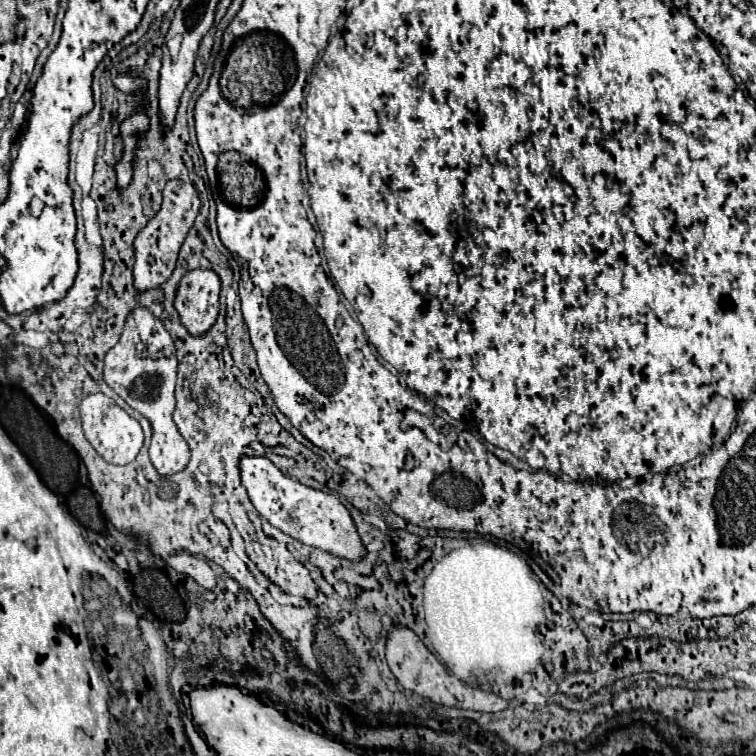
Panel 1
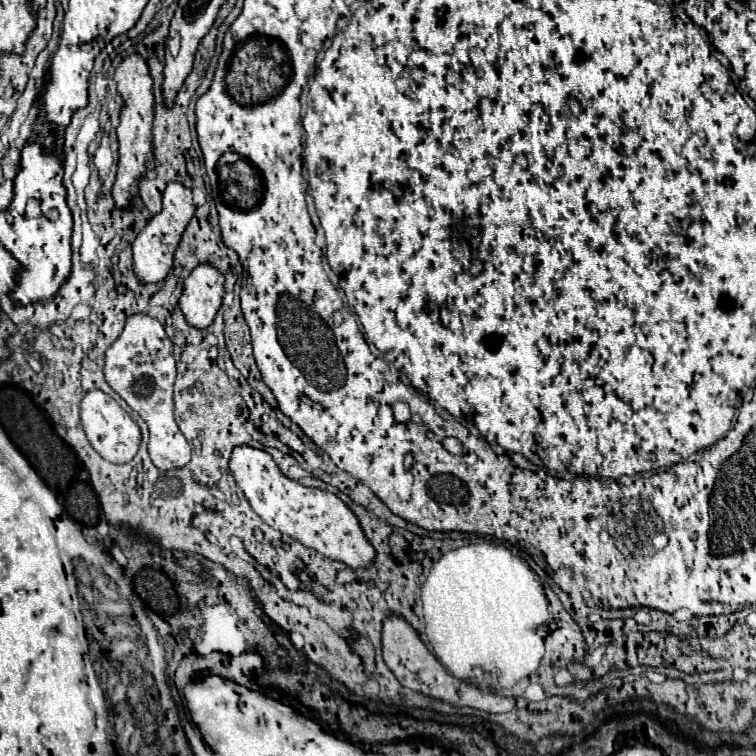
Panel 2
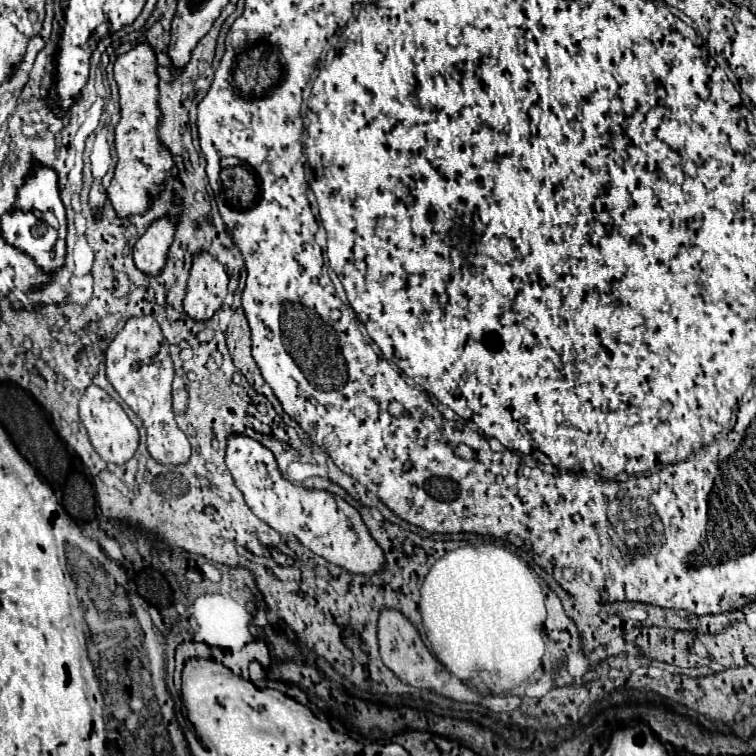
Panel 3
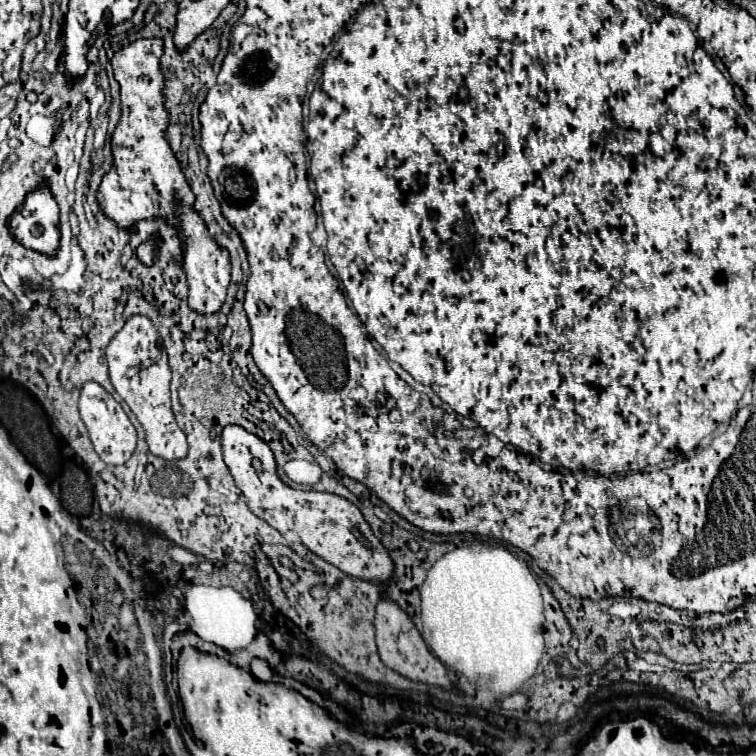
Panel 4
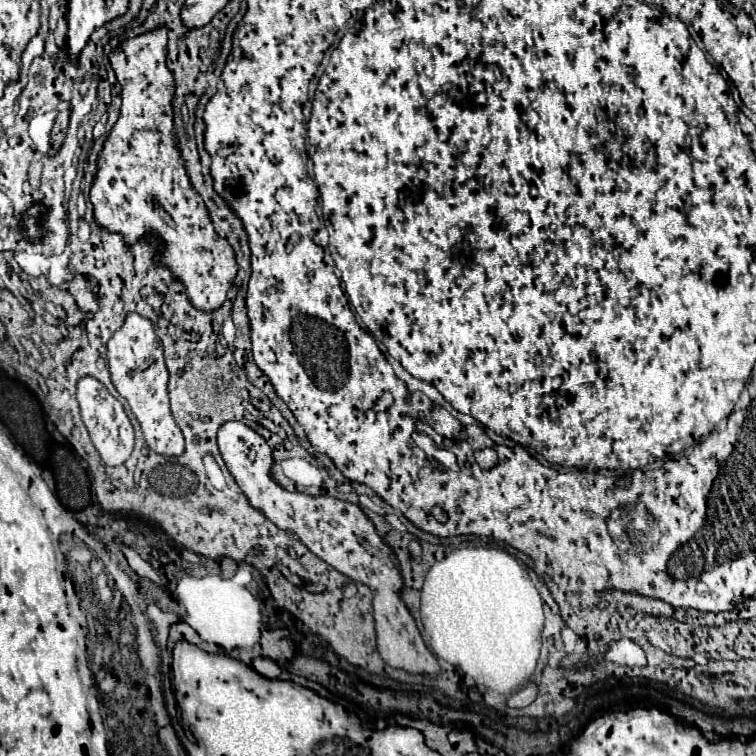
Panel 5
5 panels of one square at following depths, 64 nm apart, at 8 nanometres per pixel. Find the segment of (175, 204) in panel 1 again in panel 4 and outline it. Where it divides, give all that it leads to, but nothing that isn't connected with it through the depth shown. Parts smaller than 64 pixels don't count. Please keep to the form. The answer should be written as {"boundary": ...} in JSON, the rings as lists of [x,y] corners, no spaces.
{"boundary":[[[150,236],[146,242],[142,242],[138,248],[136,248],[136,256],[138,260],[144,264],[144,266],[152,266],[156,262],[156,248],[160,246],[160,238],[158,236]]]}

